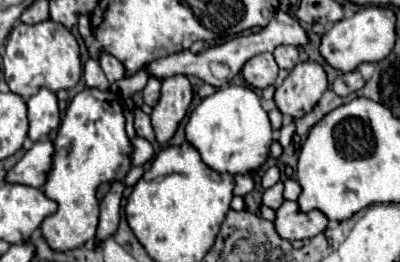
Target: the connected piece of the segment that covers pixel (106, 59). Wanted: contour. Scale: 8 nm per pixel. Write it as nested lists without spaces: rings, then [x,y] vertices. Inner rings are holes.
[[[102,52],[100,60],[102,60],[102,70],[104,70],[108,82],[116,82],[116,80],[124,78],[126,70],[124,70],[124,66],[122,66],[114,56],[106,56],[106,54]]]

